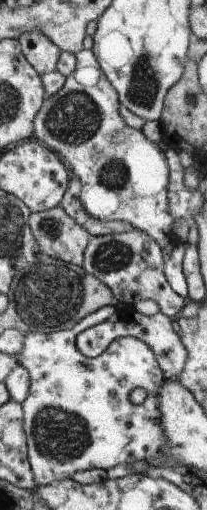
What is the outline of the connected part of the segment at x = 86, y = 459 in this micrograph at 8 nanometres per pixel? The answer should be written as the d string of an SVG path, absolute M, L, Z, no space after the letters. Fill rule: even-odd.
M115 304L109 306L104 306L97 310L96 313L88 314L83 320L77 322L75 326L67 330L59 330L55 332L32 332L26 333L25 342L23 348L18 352L17 359L19 360L19 365L25 367L29 372L29 394L27 398L22 402L23 410L23 430L25 430L25 436L27 439L27 448L29 464L35 479L37 486L46 485L55 481L62 481L65 479L71 479L73 474L77 471L91 470L91 468L103 468L103 470L108 471L114 466L123 464L127 462L136 463L137 461L149 461L151 458L161 458L165 453L165 446L168 446L168 437L164 431L164 425L161 422L161 409L160 409L160 399L159 390L160 385L164 382L164 371L161 370L160 363L157 362L155 352L150 346L147 346L141 339L124 336L121 338L116 338L113 342L108 344L108 347L96 357L89 357L85 355L79 347L76 345L76 341L79 339L81 333L85 329L91 329L92 326L97 326L102 322L107 321L116 312ZM135 388L143 388L147 392L147 398L143 404L133 404L129 400L129 394L135 390Z

